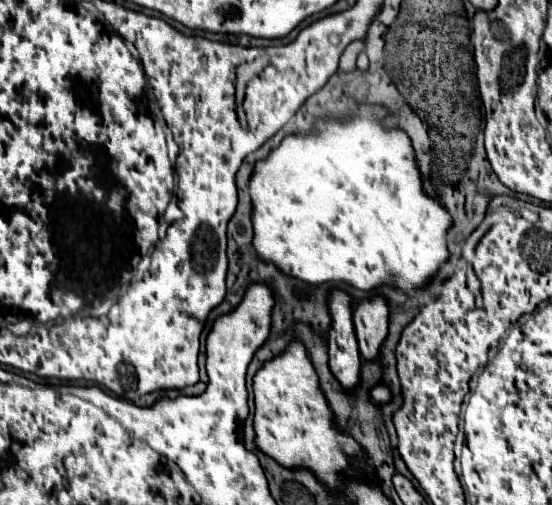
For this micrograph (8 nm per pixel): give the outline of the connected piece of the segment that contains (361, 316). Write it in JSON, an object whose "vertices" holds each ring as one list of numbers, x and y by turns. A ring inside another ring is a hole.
{"vertices":[[384,296,360,300,354,310,354,328,362,358,376,358,388,334,388,302]]}

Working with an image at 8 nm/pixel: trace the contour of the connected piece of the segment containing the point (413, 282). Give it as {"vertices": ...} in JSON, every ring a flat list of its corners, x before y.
{"vertices":[[365,103,359,104,358,108,354,120,316,122,316,130,312,130,308,138,286,138,266,160,256,164,250,178,256,254,266,260,270,250,272,256,268,262,274,262,284,274,296,276,308,284,336,280,360,290,394,284,402,292,426,286,438,266,450,256,446,248,446,230,452,226,450,214,422,192,420,172,416,170,408,136,399,128,386,129,383,126,388,110]]}

